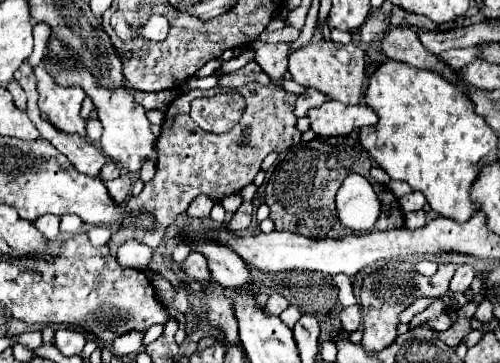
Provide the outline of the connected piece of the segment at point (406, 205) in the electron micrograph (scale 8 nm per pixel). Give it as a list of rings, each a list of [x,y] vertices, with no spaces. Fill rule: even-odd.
[[[410,192],[410,194],[402,196],[398,202],[400,202],[400,210],[406,214],[412,210],[422,210],[426,204],[426,198],[422,196],[422,192]]]

